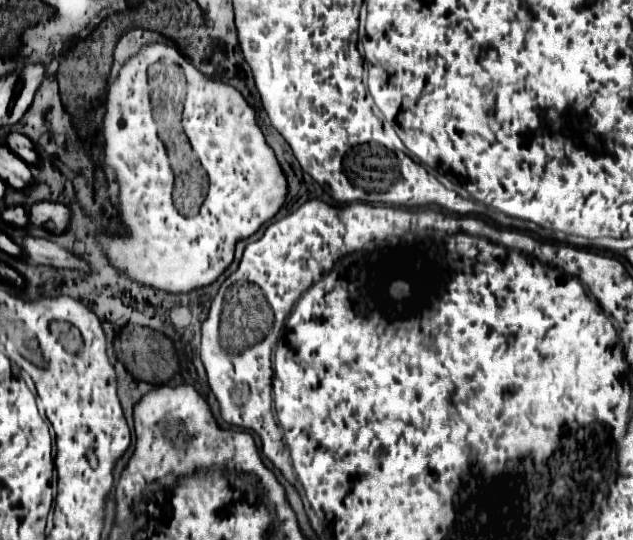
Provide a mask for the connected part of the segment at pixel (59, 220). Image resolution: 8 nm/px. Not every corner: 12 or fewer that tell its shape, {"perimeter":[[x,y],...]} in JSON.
{"perimeter":[[35,202],[27,210],[29,224],[61,234],[69,210],[57,202]]}

